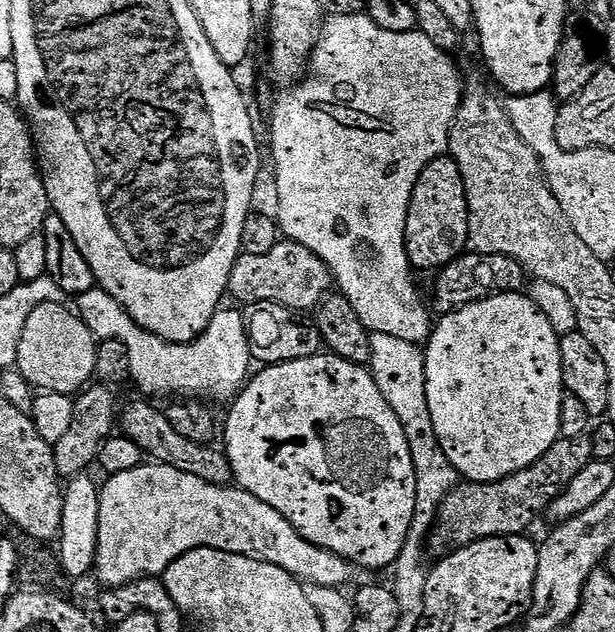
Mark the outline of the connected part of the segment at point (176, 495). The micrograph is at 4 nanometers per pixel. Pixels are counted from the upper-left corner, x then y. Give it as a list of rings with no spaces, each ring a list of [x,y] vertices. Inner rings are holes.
[[[143,462],[140,467],[124,470],[124,474],[109,477],[101,485],[100,491],[100,530],[98,531],[98,558],[96,576],[103,580],[106,588],[118,588],[121,584],[133,584],[143,578],[158,578],[165,572],[176,558],[188,554],[197,548],[224,550],[228,554],[240,554],[260,562],[268,562],[272,566],[280,566],[288,574],[292,574],[299,582],[319,584],[329,588],[345,589],[360,575],[359,569],[344,558],[308,542],[272,506],[260,502],[252,494],[248,494],[237,486],[204,482],[204,478],[196,478],[196,474],[184,474],[184,470],[176,470],[167,464]]]

